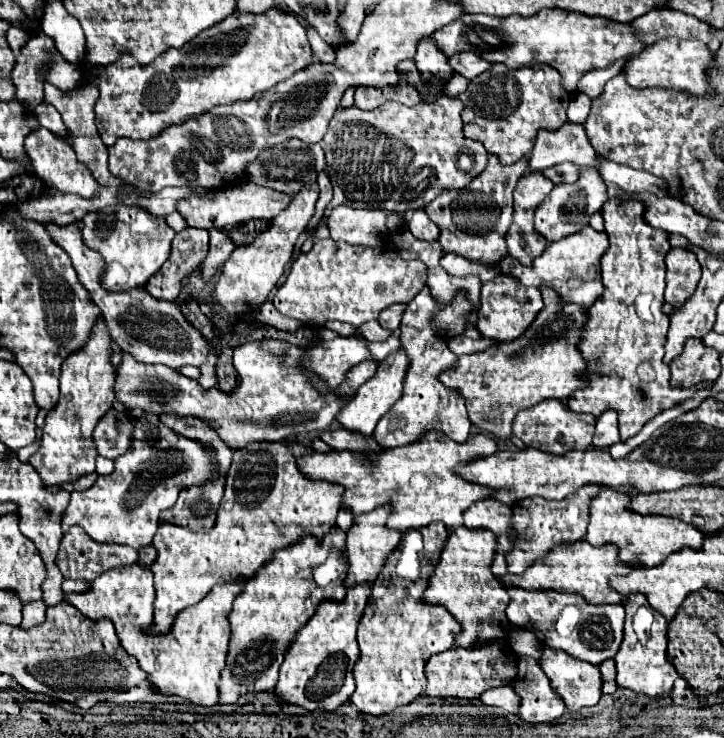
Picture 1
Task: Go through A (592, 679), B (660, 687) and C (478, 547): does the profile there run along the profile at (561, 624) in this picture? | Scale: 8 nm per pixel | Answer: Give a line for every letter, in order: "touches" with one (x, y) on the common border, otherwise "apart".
A: touches (571, 655)
B: touches (618, 648)
C: touches (507, 605)

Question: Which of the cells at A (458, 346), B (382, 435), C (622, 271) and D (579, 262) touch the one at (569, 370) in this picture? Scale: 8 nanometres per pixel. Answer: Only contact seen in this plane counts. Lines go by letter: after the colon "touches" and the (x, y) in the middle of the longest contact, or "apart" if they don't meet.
A: touches (477, 351)
B: touches (456, 389)
C: touches (584, 357)
D: touches (560, 296)

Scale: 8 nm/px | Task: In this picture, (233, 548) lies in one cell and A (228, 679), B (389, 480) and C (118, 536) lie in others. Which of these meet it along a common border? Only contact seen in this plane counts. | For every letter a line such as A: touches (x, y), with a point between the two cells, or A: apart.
A: touches (290, 544)
B: touches (320, 479)
C: touches (155, 532)

